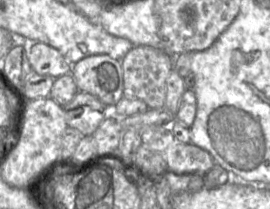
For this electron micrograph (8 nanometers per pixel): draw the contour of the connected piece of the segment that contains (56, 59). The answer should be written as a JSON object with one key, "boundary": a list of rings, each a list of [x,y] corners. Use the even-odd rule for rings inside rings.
{"boundary":[[[26,42],[25,48],[33,72],[53,78],[71,73],[71,65],[57,49],[41,42]]]}

